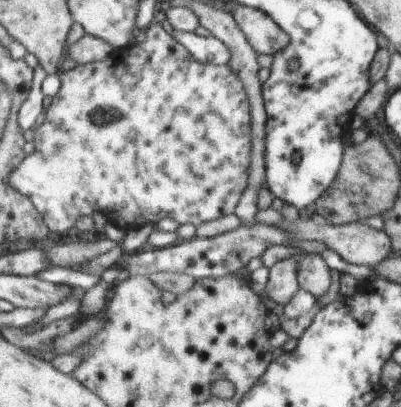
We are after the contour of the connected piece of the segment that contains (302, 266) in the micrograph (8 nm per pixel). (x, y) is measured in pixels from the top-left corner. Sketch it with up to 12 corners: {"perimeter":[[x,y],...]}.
{"perimeter":[[317,253],[297,257],[300,290],[320,298],[330,286],[330,268]]}

